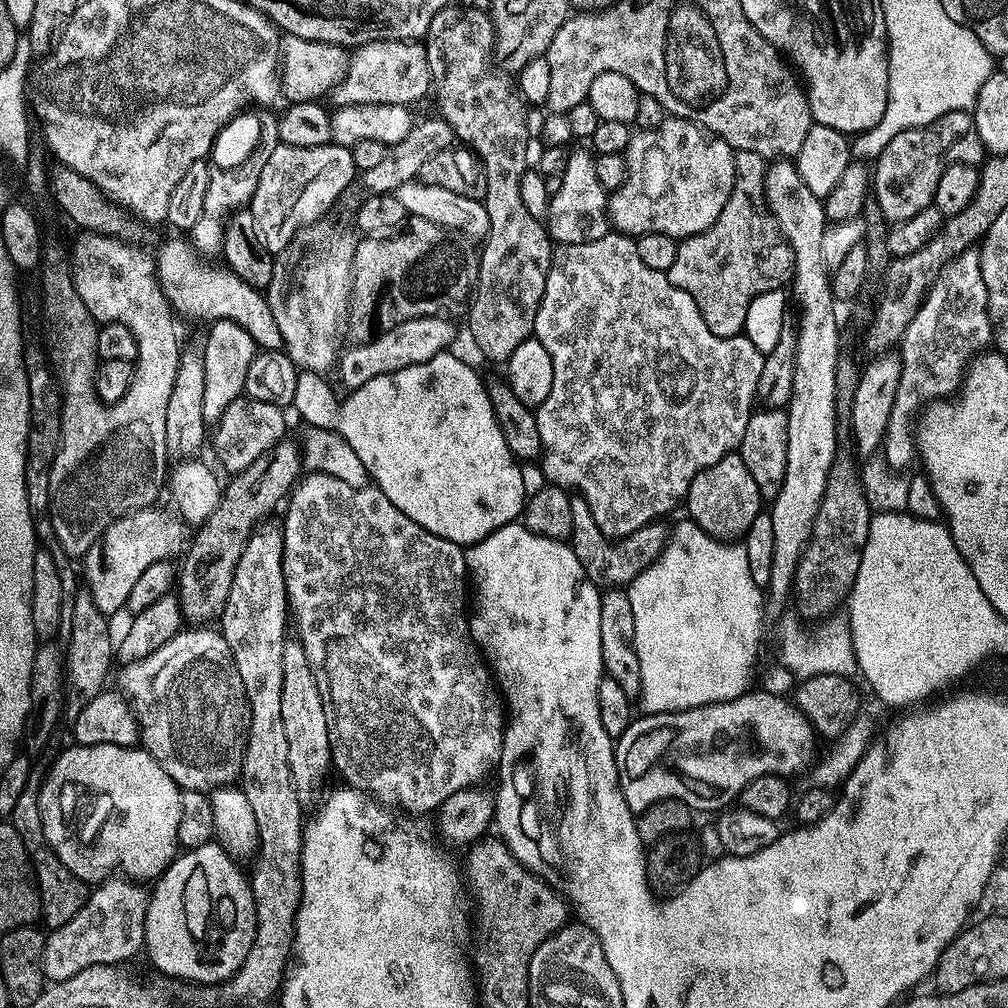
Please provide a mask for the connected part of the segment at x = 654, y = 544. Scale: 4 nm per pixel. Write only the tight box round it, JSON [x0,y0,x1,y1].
[570,495,670,590]

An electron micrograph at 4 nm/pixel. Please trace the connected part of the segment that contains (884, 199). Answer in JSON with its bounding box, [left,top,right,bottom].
[874,111,986,222]

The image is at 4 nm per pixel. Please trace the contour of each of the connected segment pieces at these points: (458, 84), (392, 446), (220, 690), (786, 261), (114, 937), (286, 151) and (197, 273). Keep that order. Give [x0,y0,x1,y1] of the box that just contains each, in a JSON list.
[[423,4,554,362],[291,350,526,546],[119,626,246,793],[666,152,795,338],[42,878,149,981],[251,143,358,253],[155,238,282,351]]

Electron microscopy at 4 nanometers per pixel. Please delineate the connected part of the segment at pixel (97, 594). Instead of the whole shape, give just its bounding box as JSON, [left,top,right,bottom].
[82,506,189,617]

